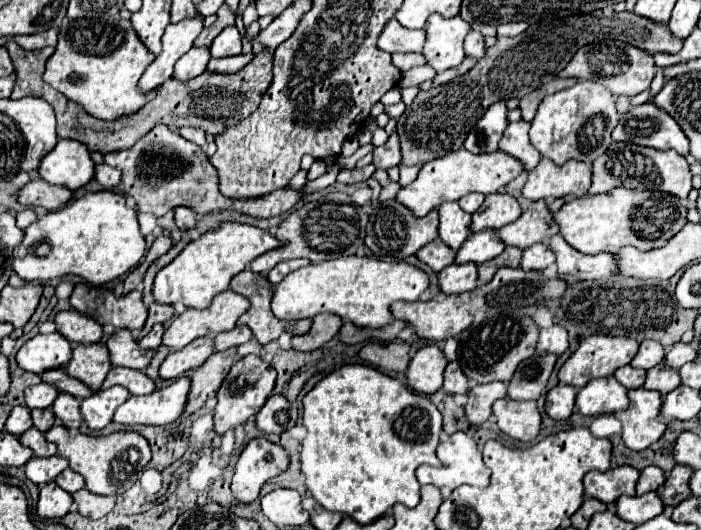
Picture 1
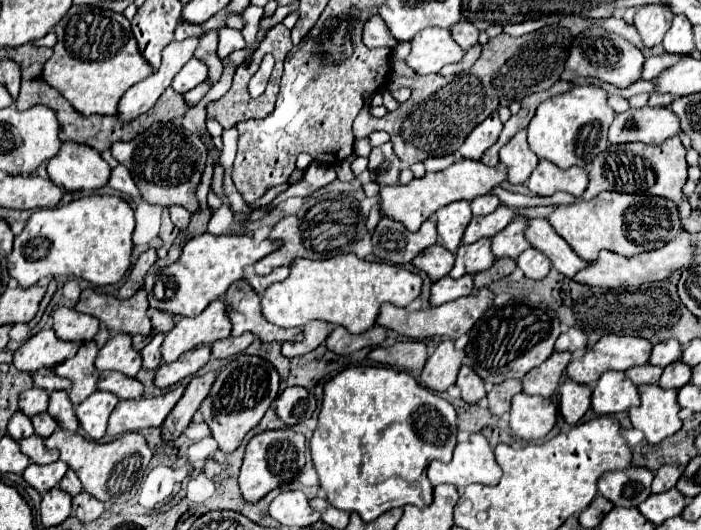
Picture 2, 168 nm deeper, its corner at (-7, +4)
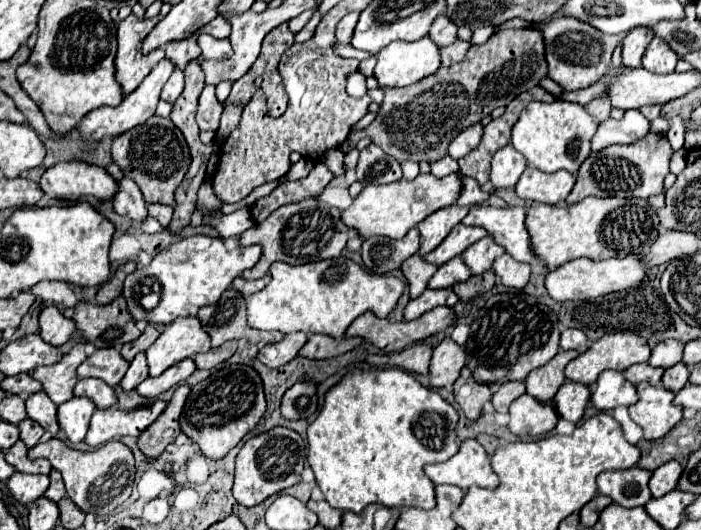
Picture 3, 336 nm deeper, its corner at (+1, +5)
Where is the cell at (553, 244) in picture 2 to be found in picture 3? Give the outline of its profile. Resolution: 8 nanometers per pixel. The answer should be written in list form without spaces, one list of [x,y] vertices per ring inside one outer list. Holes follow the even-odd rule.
[[[473,206],[469,214],[463,218],[463,224],[469,226],[483,226],[497,244],[505,246],[507,254],[515,256],[519,262],[537,264],[543,262],[539,256],[535,256],[529,234],[525,226],[525,208],[493,208],[493,206]]]

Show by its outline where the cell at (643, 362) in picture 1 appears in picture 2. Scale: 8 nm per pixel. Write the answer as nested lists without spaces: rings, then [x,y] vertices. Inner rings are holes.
[[[671,339],[671,341],[657,343],[653,347],[653,353],[651,353],[649,363],[651,365],[659,365],[659,367],[667,367],[667,365],[679,361],[679,359],[681,359],[681,345],[679,345],[679,341]]]

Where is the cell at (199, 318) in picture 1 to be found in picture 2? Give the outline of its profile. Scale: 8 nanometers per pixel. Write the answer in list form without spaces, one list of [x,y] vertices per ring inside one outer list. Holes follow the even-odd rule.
[[[215,299],[201,315],[183,317],[171,331],[165,335],[161,345],[161,355],[165,363],[173,363],[181,353],[195,349],[197,345],[211,345],[219,339],[229,337],[231,323],[227,321],[227,307],[223,299]]]

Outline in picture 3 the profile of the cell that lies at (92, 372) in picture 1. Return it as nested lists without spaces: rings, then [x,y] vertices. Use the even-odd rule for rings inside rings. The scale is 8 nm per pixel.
[[[83,342],[75,344],[57,364],[35,368],[33,378],[43,384],[43,390],[51,396],[55,404],[63,404],[73,398],[73,388],[79,382],[77,366],[85,360]]]

